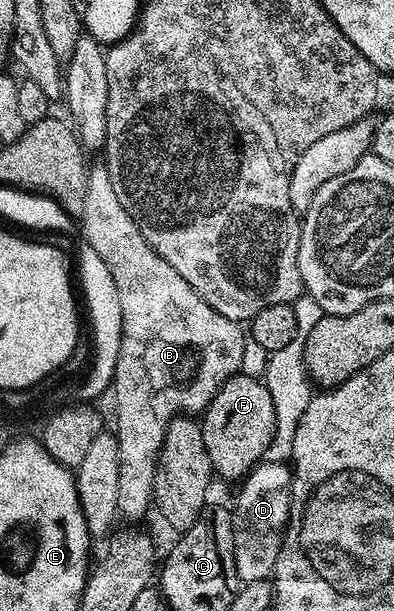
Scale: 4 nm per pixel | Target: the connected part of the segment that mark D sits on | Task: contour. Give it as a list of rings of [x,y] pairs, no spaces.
[[[263,461],[254,467],[240,484],[242,487],[237,495],[237,508],[234,506],[231,514],[233,516],[233,540],[235,541],[235,573],[242,584],[263,581],[272,576],[279,557],[281,538],[285,535],[285,526],[289,523],[292,484],[293,472],[288,462],[271,463],[268,461]]]

